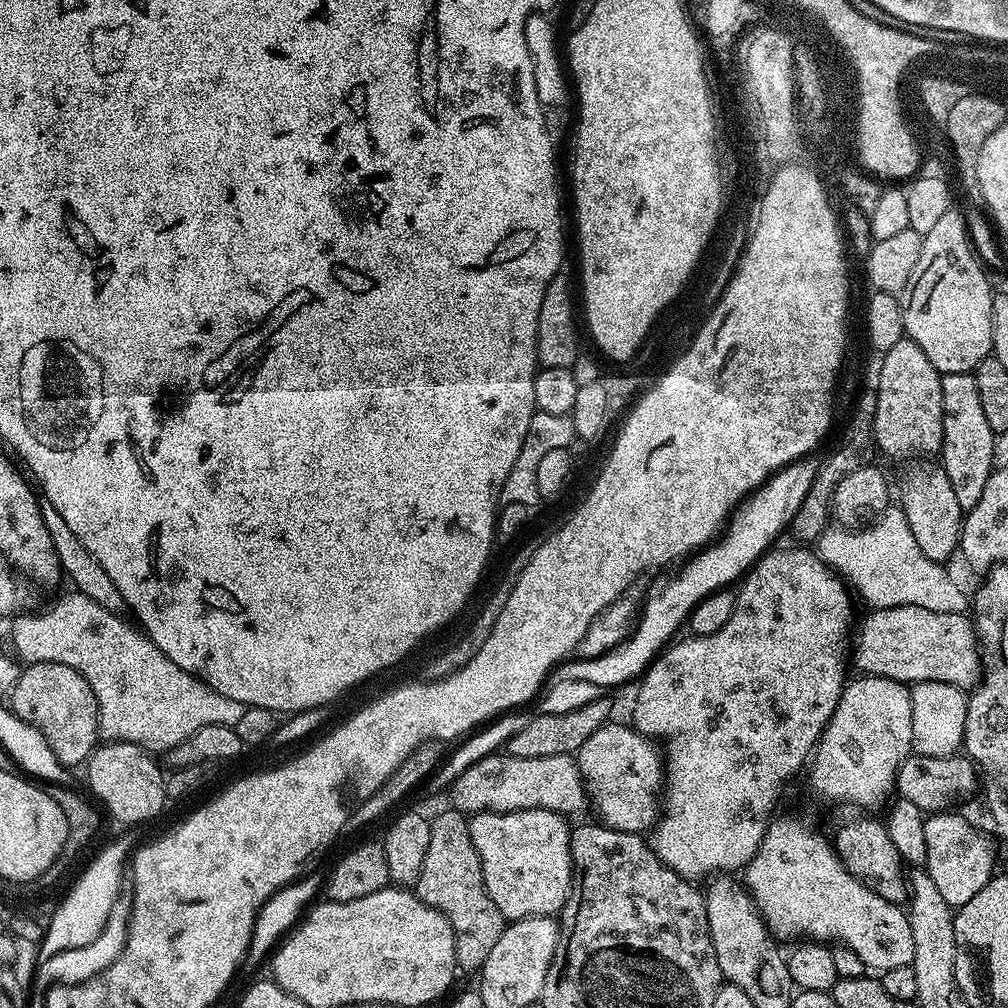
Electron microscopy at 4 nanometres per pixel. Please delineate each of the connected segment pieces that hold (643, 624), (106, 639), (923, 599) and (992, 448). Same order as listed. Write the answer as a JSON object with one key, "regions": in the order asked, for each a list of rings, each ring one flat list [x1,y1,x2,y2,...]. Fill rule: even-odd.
{"regions":[[[805,458,796,460,793,464,788,464,774,473,732,513,730,523,723,529,718,542,713,542,703,550,697,551,683,565,685,568,656,597,652,596,643,605,638,623,631,629,630,638,601,655,572,658,561,663,552,669,551,683,597,684,600,688,616,688,627,680,635,681,673,639,671,636,682,628,696,603,712,592,727,589,731,585,728,584,731,580,739,581,748,569,777,543,775,540,779,538,780,531,783,528,787,529,792,523,794,514,798,514,798,506,802,506,802,498,810,494,810,486,814,486,814,478,820,470,819,463,815,464,812,458]],[[69,591,69,596,64,596,49,612,44,612,41,616,32,616,33,614,20,614,11,621,12,624,12,648,11,651,25,665,41,664,42,662,58,662,62,666,70,666,74,670,78,670,78,674,82,674,82,678,86,678,86,682,90,682,90,686,94,690,94,698,98,702,98,710,100,711,100,735,105,741,119,742,122,744,136,744,139,748,143,748,153,754,167,753,169,748,178,746,186,738,190,738,190,734,194,734,198,730,202,730,202,726,230,726,235,728,238,718,242,718,245,704,237,700,226,698,222,694,215,692,209,684,199,680,197,676,191,676,186,670,182,670,182,666,178,666,174,662,170,662,170,658,166,658,166,654,162,654,162,650,158,650,158,646,144,635,143,631,135,623,127,624,123,619,123,615,111,612,110,610,102,610,102,606,98,606,98,602,94,602,90,598,86,598,78,591]],[[898,506,887,508,866,528,827,527,815,540,814,551,859,599,861,596,868,603,869,609,922,606,922,610,942,614,969,611,969,593,960,589,959,582,944,569,947,567,941,561,922,554,914,533,910,531,910,522,906,522,906,514]],[[973,373,943,374,940,381,944,407,944,437,938,460,946,478,950,478,950,486,954,486,958,506,967,510,978,506,978,498,982,498,982,490,986,490,986,482,994,470,992,459,996,456,998,436,990,430,986,422,986,413,982,410,982,401,978,394,978,382]]]}

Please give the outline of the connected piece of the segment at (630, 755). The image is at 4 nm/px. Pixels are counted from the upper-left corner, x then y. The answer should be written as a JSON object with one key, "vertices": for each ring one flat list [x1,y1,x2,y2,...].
{"vertices":[[609,722,594,730,594,734,582,742,578,763,580,773,584,775,584,787,588,790,591,807,594,812,596,808,600,815,597,816,599,823,614,830,644,834,658,819,662,752,649,737,625,724]]}

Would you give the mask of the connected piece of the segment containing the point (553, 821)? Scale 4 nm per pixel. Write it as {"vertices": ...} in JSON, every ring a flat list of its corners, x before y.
{"vertices":[[531,808,530,810,518,810,517,812,477,812,468,821,470,838,474,842,474,850,478,850,478,858,482,862,482,878,486,882,486,890,503,914,505,921,521,920,527,916,556,916,563,909,572,892,572,851,570,850,570,824,559,812,551,812,545,808]]}

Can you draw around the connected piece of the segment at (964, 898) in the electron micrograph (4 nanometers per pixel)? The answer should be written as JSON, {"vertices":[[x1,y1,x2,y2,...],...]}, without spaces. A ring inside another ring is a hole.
{"vertices":[[945,810,929,815,924,821,926,826,926,871,934,878,934,886,938,886,942,898,953,910,960,908,994,875,992,863,996,856,992,853,992,844,971,824,960,816,951,816]]}

